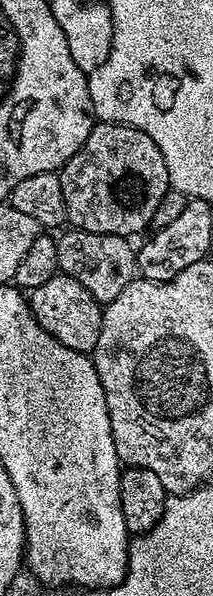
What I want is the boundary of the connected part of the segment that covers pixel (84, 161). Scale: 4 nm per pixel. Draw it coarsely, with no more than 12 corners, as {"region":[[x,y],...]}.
{"region":[[93,124],[59,174],[69,226],[129,239],[170,188],[150,135]]}

